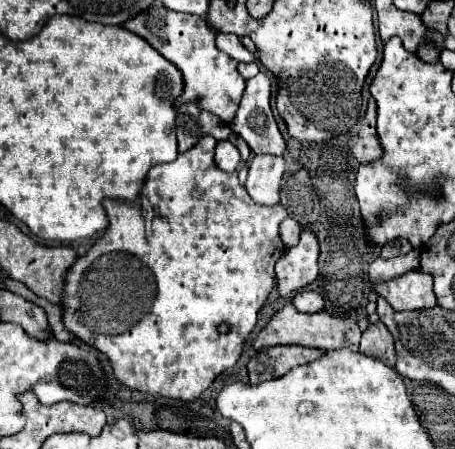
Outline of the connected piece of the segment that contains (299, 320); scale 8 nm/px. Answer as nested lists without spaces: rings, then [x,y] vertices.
[[[286,303],[280,307],[274,317],[268,321],[268,325],[256,335],[252,345],[256,349],[260,347],[272,347],[272,345],[304,345],[304,347],[316,347],[316,349],[342,349],[348,347],[352,351],[358,351],[360,343],[360,329],[354,319],[338,319],[328,315],[326,311],[318,313],[300,313],[294,309],[292,303]]]

